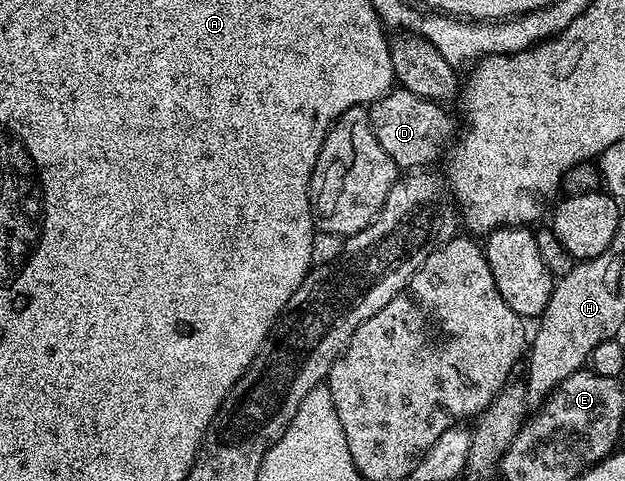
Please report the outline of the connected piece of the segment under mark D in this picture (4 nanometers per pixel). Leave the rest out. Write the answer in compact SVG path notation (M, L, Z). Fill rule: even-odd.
M393 88L370 103L367 115L373 136L377 138L377 144L385 148L385 156L389 156L400 171L411 172L416 168L430 167L427 165L438 158L440 161L441 155L452 145L457 126L455 130L454 120L442 108L438 101L422 98L402 88Z

